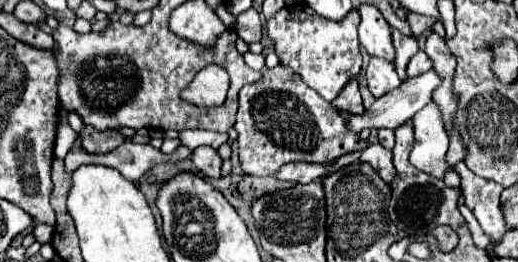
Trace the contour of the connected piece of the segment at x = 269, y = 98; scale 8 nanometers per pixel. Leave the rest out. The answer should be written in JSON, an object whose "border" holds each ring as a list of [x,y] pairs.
{"border":[[[284,65],[266,69],[258,83],[250,83],[250,85],[242,87],[240,109],[238,109],[234,127],[238,131],[238,155],[240,155],[242,171],[246,175],[254,175],[254,177],[274,175],[282,165],[286,165],[290,161],[332,163],[346,153],[364,151],[370,145],[370,141],[362,139],[360,133],[354,133],[348,129],[346,117],[336,107],[332,107],[328,101],[324,101],[294,71],[290,71],[290,67],[284,67]]]}

